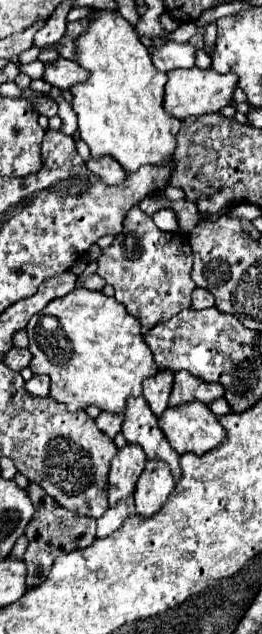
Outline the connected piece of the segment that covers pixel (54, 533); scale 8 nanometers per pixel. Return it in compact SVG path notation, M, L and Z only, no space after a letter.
M34 482L28 484L28 496L30 496L30 500L36 508L36 514L34 514L32 522L26 528L26 538L28 538L30 544L28 544L28 550L26 550L26 556L24 556L24 564L28 566L26 586L36 588L38 584L42 584L42 580L46 580L54 560L60 554L72 552L74 548L86 548L94 542L94 538L96 538L96 520L88 518L88 516L78 516L78 514L62 508L52 496L48 496Z

